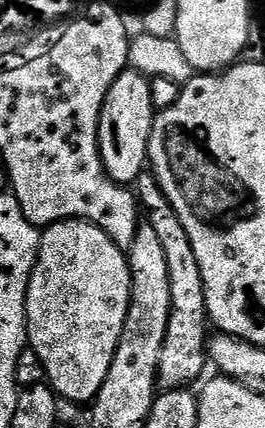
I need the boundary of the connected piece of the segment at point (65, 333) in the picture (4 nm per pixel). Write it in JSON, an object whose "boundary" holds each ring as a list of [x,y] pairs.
{"boundary":[[[61,220],[42,232],[38,260],[34,263],[26,291],[26,339],[29,351],[38,355],[46,371],[45,379],[63,401],[75,400],[78,404],[89,405],[98,395],[118,349],[129,305],[130,262],[127,253],[118,249],[116,242],[112,242],[100,226],[89,224],[87,220]]]}

